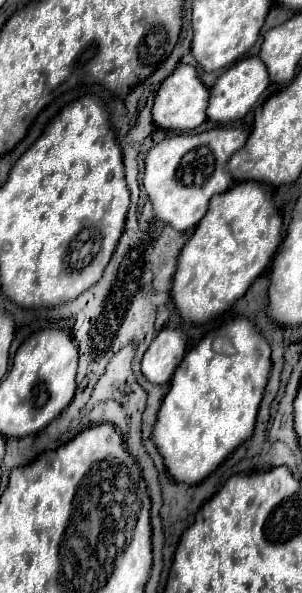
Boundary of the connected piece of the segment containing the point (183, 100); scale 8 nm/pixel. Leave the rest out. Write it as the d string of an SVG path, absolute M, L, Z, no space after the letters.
M178 64L178 68L158 88L152 118L154 124L162 130L194 130L206 120L206 108L208 108L208 88L200 82L196 68L188 64Z

